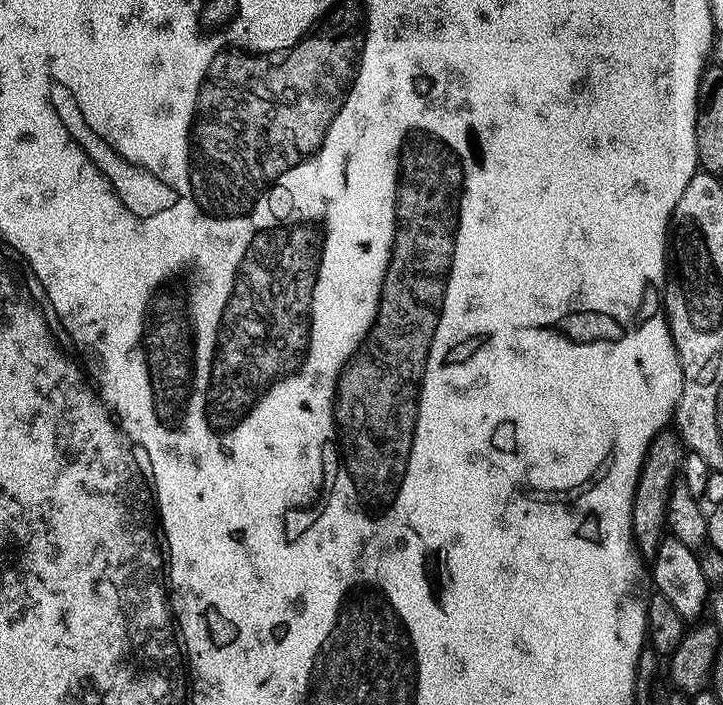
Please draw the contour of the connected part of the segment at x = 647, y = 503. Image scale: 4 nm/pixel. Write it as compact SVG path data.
M665 430L654 437L644 455L644 465L640 471L632 507L632 537L636 539L636 551L639 552L640 559L645 562L651 562L655 558L658 546L666 538L668 496L681 475L685 455L686 448L681 437L672 430Z

